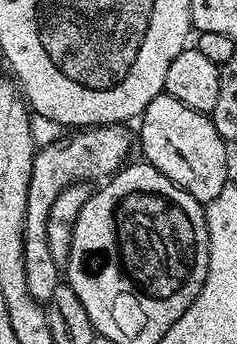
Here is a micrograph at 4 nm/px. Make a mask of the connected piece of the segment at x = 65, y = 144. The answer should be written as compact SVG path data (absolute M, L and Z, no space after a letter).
M122 123L82 127L71 132L74 133L71 137L63 135L56 143L43 145L35 152L32 179L28 183L28 211L24 213L24 279L28 279L28 291L36 300L49 301L52 291L60 284L60 262L46 230L60 191L79 183L101 182L123 168L130 141L132 145L131 130L129 133L126 129L129 128Z

